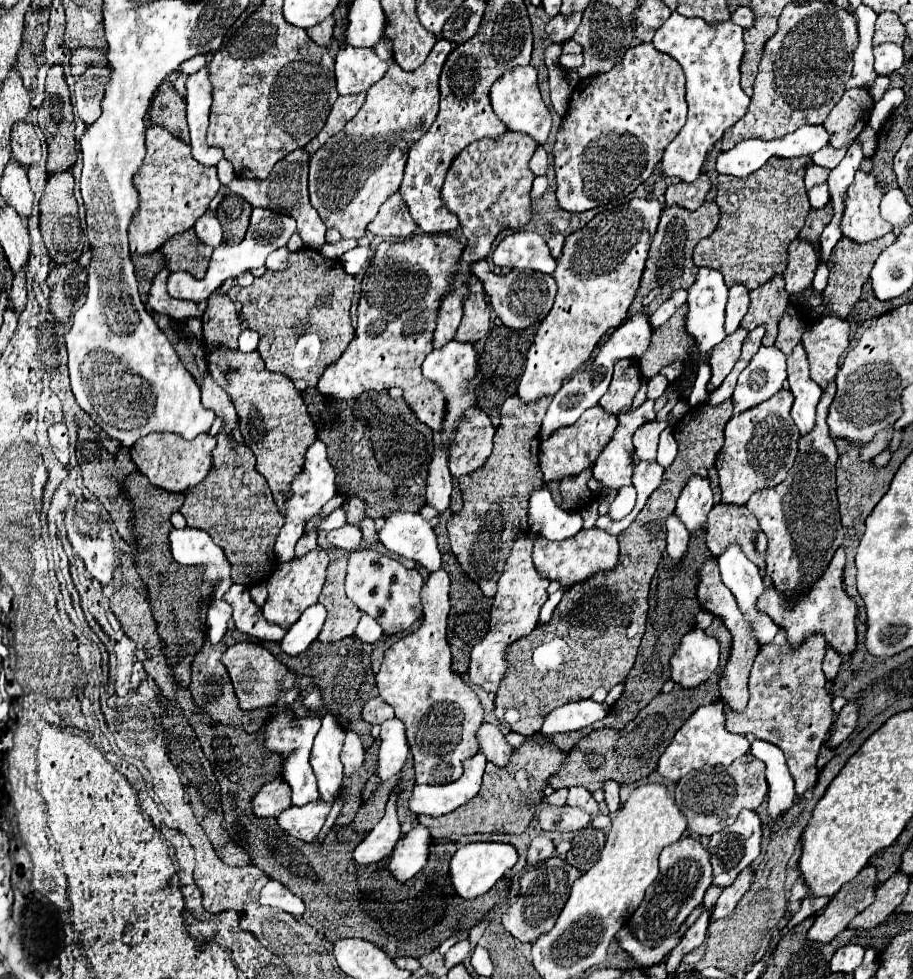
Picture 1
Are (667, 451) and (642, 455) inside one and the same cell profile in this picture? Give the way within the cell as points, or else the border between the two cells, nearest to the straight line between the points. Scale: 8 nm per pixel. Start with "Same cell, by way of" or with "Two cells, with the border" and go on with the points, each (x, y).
Two cells, with the border (656, 462), (660, 434), (668, 426), (672, 425)

